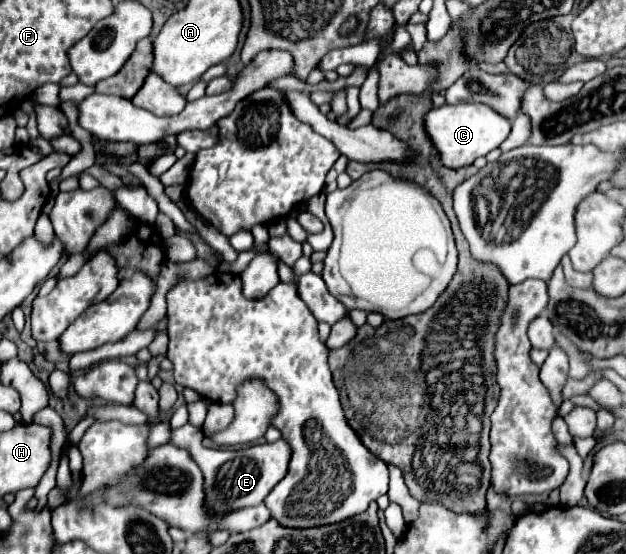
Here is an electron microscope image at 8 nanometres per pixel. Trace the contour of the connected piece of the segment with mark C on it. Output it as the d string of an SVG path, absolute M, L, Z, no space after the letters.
M465 102L457 106L445 104L425 114L425 130L435 148L439 150L441 162L447 168L463 168L473 164L475 158L489 154L493 148L499 148L501 142L511 132L511 120L501 116L487 104L475 104L475 102Z

